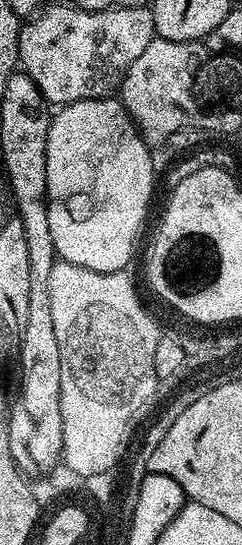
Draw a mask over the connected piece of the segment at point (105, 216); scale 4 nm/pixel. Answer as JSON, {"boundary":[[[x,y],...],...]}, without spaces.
{"boundary":[[[116,96],[76,101],[60,106],[52,114],[46,143],[47,220],[60,260],[100,273],[119,273],[126,268],[153,197],[153,157],[149,152],[141,130]]]}

